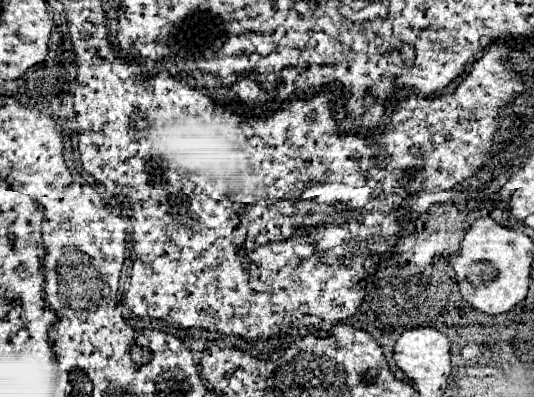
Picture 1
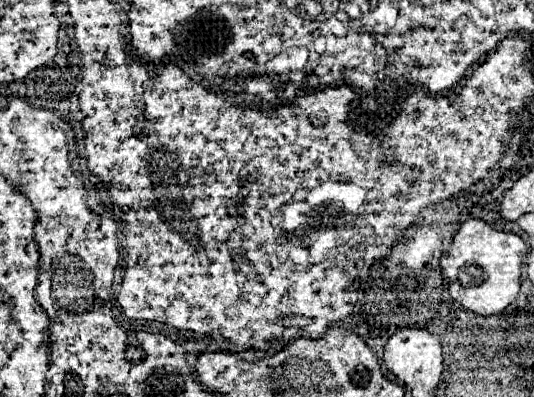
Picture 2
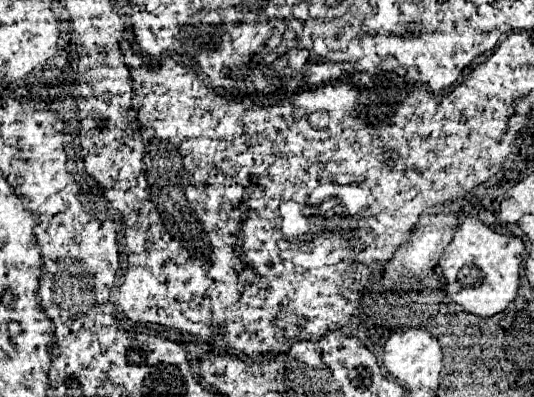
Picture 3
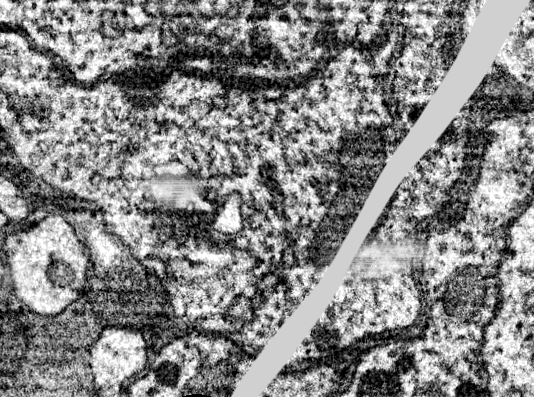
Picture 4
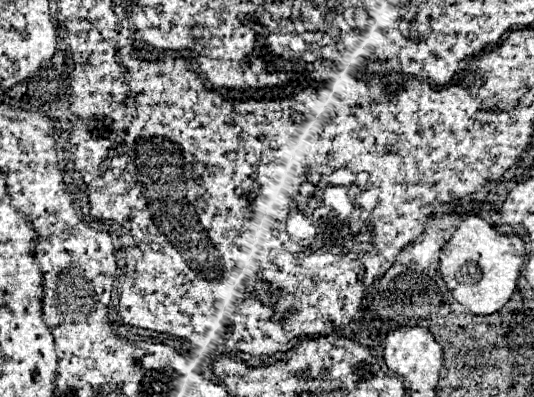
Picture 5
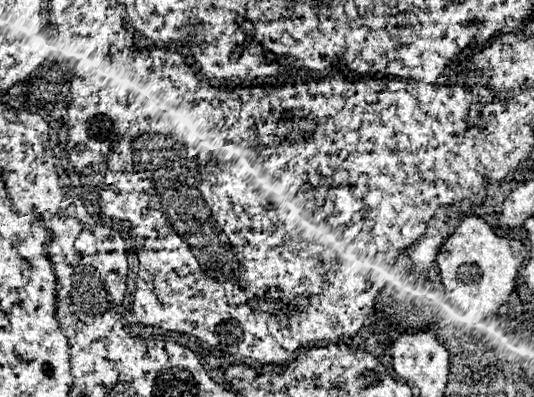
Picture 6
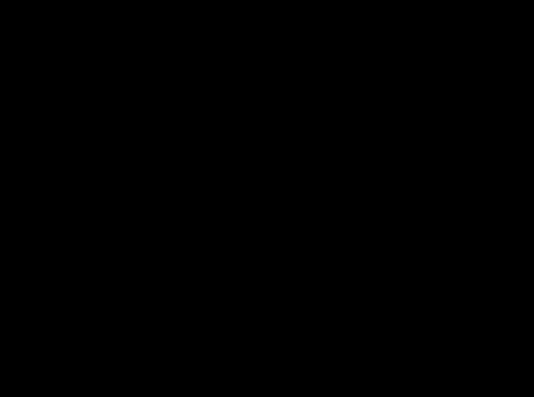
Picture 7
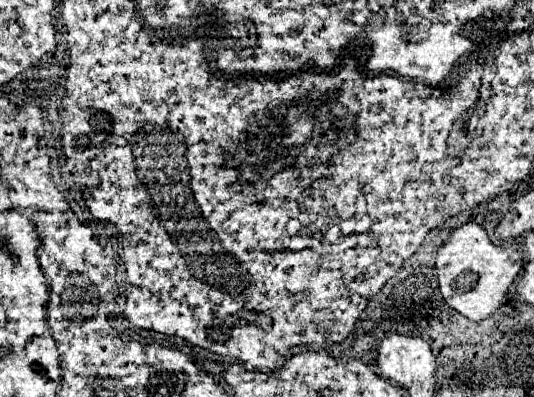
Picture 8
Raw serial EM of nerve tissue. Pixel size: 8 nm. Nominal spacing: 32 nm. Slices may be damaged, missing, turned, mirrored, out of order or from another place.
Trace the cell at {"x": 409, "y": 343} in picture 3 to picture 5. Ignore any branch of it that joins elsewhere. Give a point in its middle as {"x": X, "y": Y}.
{"x": 411, "y": 353}

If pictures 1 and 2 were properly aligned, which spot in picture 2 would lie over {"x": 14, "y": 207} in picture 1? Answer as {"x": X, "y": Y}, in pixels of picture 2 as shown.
{"x": 6, "y": 207}

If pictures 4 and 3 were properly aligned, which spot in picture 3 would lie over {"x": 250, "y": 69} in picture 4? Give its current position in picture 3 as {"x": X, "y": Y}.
{"x": 270, "y": 78}

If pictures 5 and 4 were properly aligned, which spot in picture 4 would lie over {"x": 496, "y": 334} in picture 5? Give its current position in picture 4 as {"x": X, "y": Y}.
{"x": 37, "y": 337}

